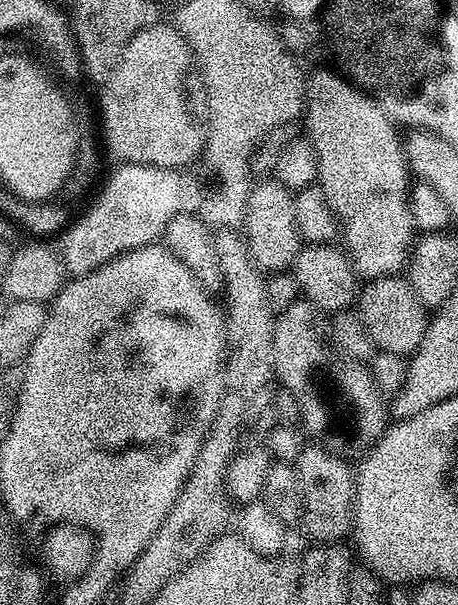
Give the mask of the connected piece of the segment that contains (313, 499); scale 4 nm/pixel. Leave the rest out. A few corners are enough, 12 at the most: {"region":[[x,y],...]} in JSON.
{"region":[[316,442],[295,461],[300,523],[313,542],[355,524],[357,481],[346,457]]}

